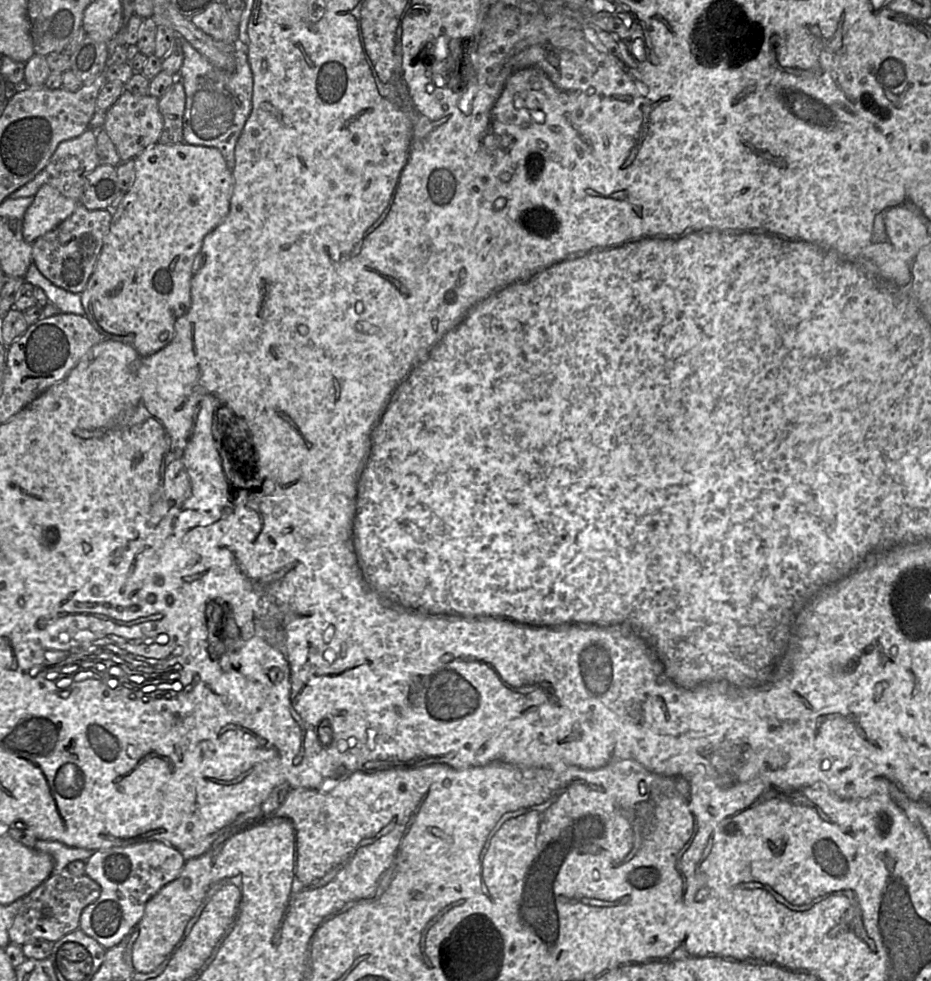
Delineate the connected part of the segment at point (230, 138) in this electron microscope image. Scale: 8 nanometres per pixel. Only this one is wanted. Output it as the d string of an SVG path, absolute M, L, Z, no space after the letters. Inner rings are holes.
M182 39L183 63L176 80L180 80L185 91L183 115L183 142L217 148L223 155L227 167L235 167L235 147L252 109L253 72L249 61L249 46L234 43L235 68L226 71L213 65L188 41Z

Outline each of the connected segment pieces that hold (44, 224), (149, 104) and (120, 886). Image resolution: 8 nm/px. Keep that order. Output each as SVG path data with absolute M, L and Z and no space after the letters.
M45 183L37 191L24 214L23 239L33 244L37 238L66 220L77 204L77 201L64 197L57 189Z
M124 89L118 100L106 111L103 129L115 145L121 161L135 159L149 146L159 143L163 118L158 102L159 99L151 95L134 95Z
M158 841L94 851L85 861L85 874L99 885L100 895L82 911L79 929L106 950L116 946L140 921L149 899L179 876L185 862L176 848Z

